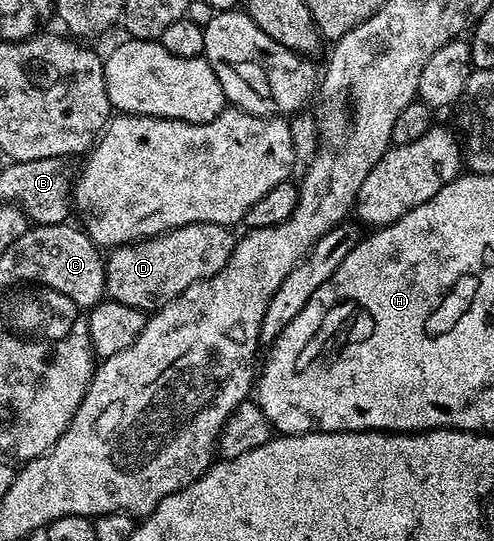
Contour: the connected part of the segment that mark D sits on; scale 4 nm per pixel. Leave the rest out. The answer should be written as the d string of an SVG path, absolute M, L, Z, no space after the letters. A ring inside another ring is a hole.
M200 222L168 230L156 238L115 246L105 258L105 292L112 301L146 312L171 304L191 284L215 276L231 260L234 231L228 226Z

